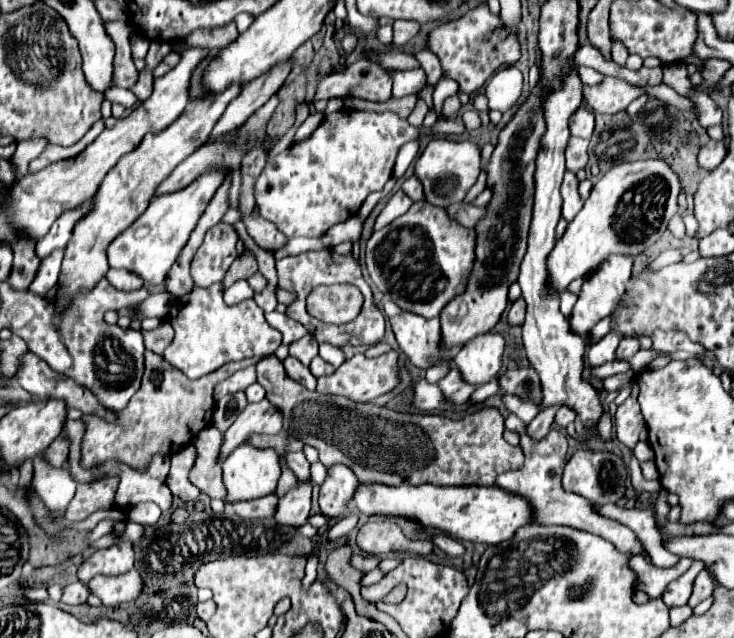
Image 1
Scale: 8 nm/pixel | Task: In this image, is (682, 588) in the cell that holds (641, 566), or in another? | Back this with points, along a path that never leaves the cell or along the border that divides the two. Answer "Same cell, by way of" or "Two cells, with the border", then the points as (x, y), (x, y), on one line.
Two cells, with the border (660, 600), (666, 586), (684, 574), (690, 568), (693, 561)

